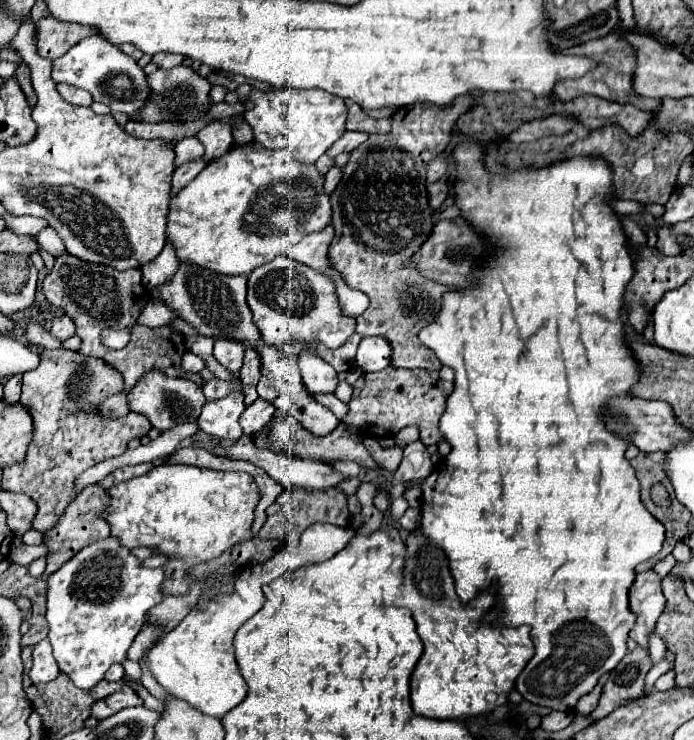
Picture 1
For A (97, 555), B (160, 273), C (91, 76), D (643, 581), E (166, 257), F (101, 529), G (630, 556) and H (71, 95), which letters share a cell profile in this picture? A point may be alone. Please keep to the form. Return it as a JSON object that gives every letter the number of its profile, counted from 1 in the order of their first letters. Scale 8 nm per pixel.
{"A":1,"B":2,"C":3,"D":4,"E":2,"F":5,"G":6,"H":7}

